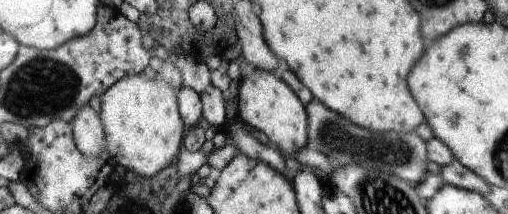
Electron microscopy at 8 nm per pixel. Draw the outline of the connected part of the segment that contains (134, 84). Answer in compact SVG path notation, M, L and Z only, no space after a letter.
M141 72L136 76L125 76L97 98L106 148L114 163L123 166L128 173L139 173L141 177L148 178L177 161L187 126L180 114L178 92L163 77L158 75L148 79Z

